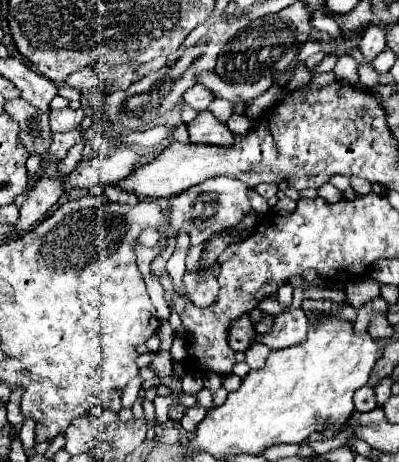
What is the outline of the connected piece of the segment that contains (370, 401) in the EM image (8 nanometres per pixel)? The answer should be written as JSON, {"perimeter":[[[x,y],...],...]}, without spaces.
{"perimeter":[[[364,386],[362,390],[358,390],[354,394],[354,406],[358,412],[370,412],[376,408],[376,398],[374,398],[374,390],[370,390],[368,386]]]}

